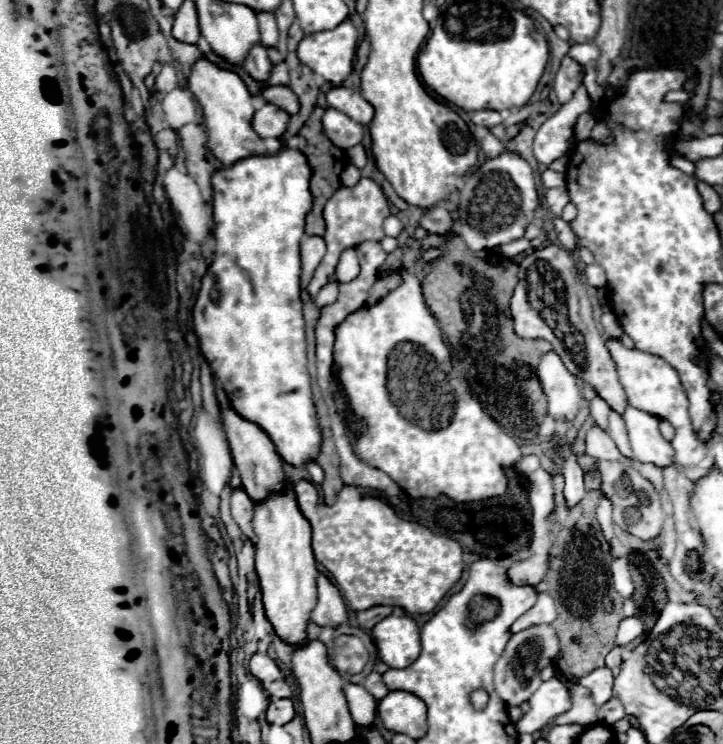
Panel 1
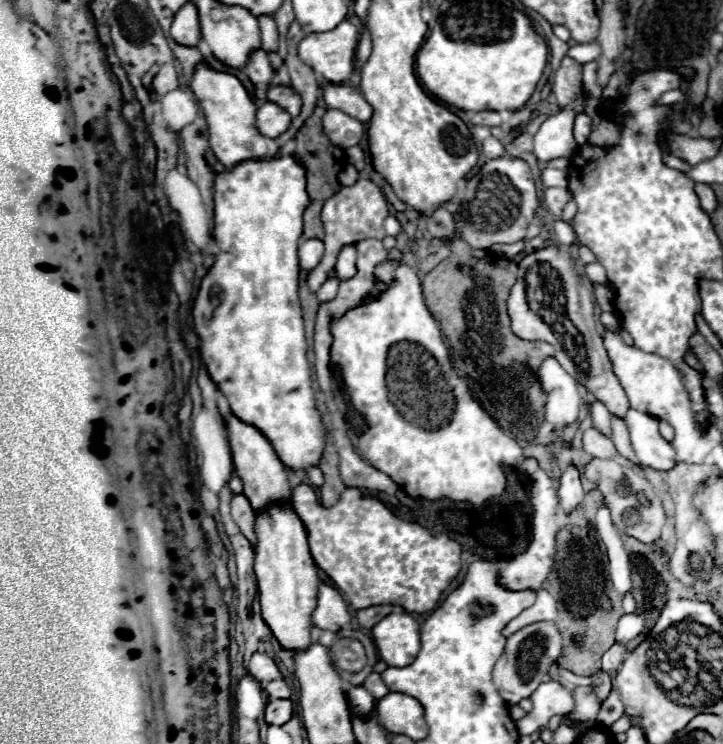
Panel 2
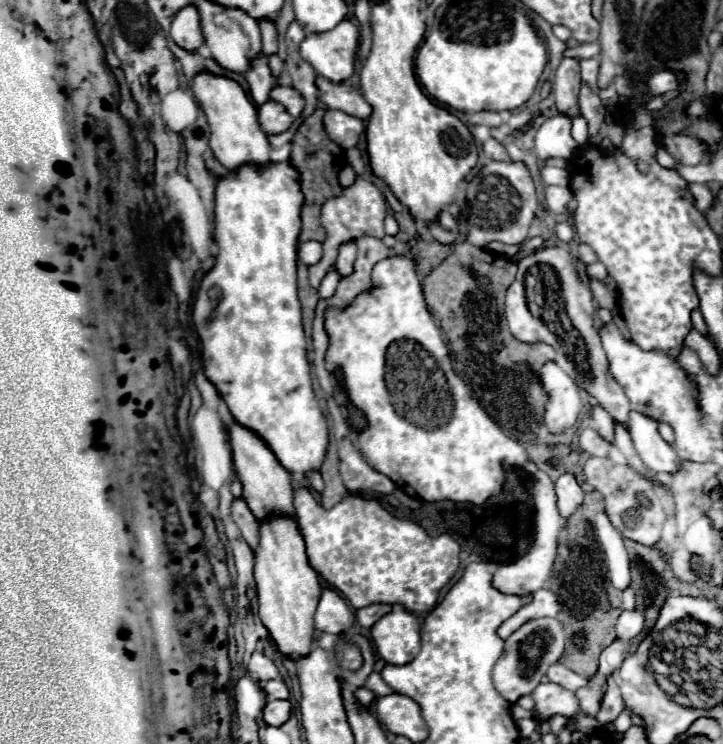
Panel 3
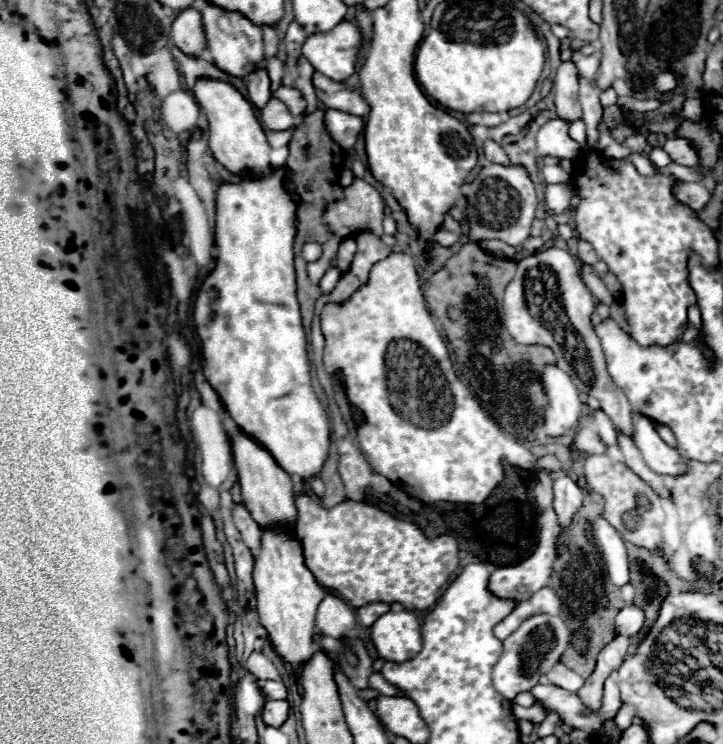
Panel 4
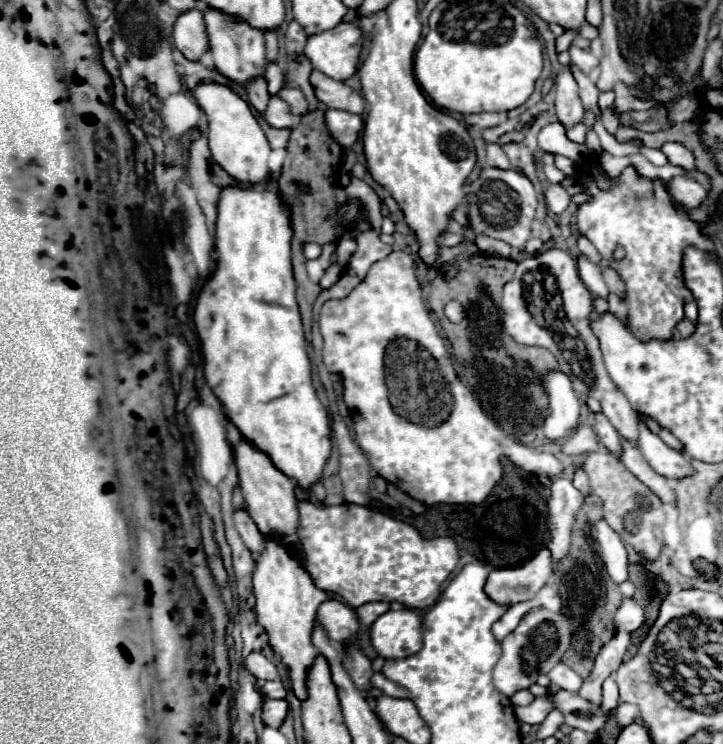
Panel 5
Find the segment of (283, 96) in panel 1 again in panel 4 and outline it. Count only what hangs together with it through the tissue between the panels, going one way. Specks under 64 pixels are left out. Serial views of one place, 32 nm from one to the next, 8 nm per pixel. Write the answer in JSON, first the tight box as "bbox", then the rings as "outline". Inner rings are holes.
{"bbox":[274,86,306,116],"outline":[[[280,86],[280,88],[274,92],[274,96],[280,98],[280,100],[288,106],[288,110],[290,110],[294,116],[304,114],[304,110],[306,110],[306,100],[302,98],[300,90],[290,88],[290,86]],[[300,98],[302,98],[302,112],[300,112]]]}

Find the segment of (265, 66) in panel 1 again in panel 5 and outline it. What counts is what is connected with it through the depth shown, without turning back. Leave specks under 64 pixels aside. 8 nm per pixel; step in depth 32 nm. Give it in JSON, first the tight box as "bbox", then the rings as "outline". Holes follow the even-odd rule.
{"bbox":[248,78,270,114],"outline":[[[264,78],[254,80],[254,82],[248,86],[248,102],[250,102],[250,106],[254,106],[254,110],[256,110],[258,114],[264,114],[269,100],[270,94]]]}

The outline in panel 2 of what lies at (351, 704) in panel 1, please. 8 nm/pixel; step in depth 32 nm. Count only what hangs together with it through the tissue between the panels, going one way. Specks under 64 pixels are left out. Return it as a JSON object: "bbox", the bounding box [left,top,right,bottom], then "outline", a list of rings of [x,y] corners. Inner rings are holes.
{"bbox":[348,686,374,716],"outline":[[[354,686],[352,690],[348,690],[348,698],[350,698],[352,712],[356,712],[356,716],[370,716],[372,714],[374,696],[364,686]]]}

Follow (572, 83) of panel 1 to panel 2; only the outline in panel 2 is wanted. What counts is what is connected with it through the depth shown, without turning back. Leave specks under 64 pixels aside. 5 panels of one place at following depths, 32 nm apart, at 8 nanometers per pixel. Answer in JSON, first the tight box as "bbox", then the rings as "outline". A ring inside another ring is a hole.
{"bbox":[552,58,582,108],"outline":[[[564,58],[554,76],[552,92],[556,94],[558,106],[566,108],[572,104],[582,88],[582,66],[574,58]]]}

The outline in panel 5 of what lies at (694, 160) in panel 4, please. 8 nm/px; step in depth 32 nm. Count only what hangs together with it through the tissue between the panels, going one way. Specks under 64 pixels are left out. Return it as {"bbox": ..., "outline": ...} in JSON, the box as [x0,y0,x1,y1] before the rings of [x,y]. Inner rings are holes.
{"bbox":[660,142,694,170],"outline":[[[668,142],[668,144],[664,144],[660,150],[666,154],[666,158],[668,158],[670,164],[680,166],[680,168],[684,168],[684,170],[694,170],[694,156],[692,156],[692,152],[686,150],[682,144]]]}

